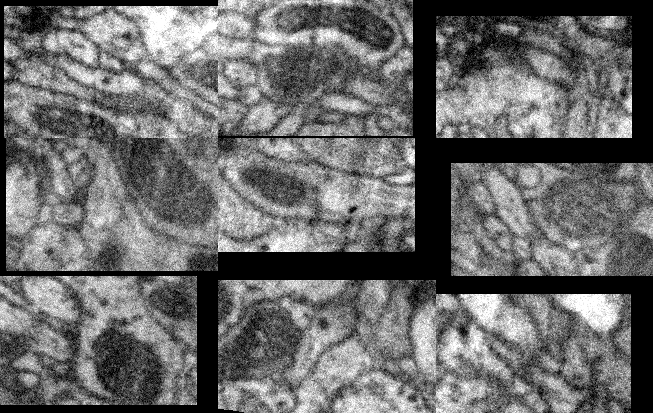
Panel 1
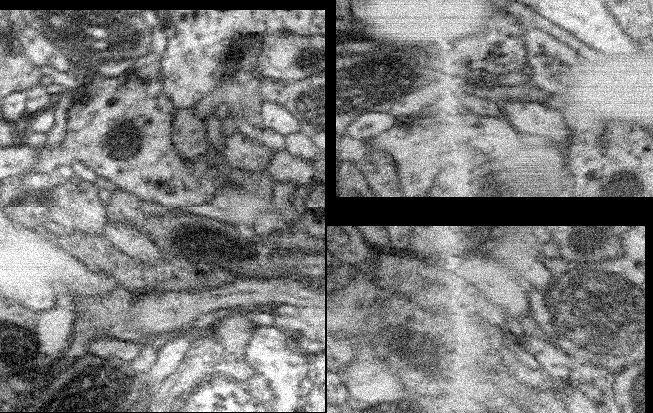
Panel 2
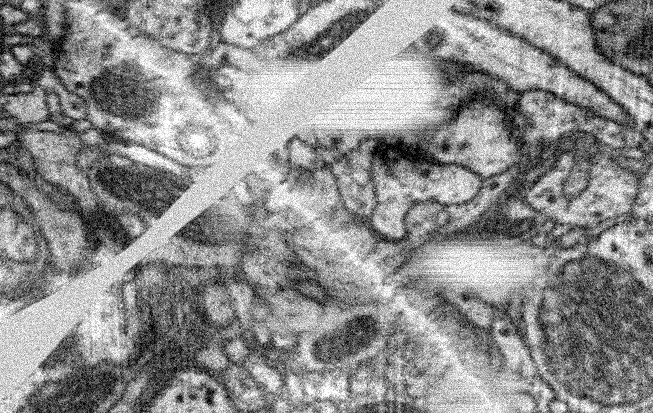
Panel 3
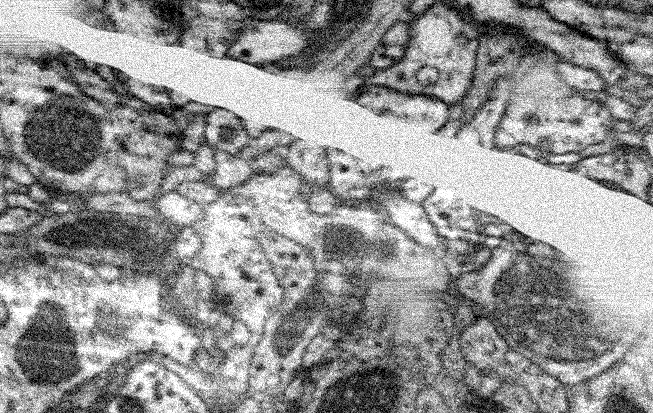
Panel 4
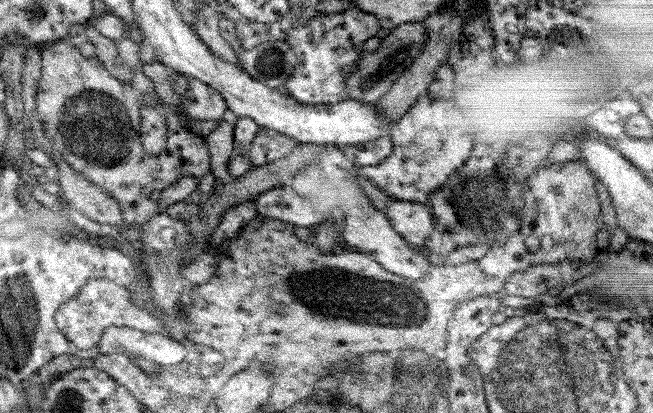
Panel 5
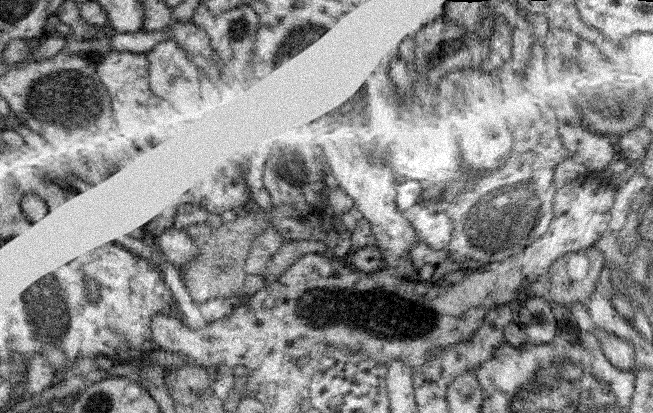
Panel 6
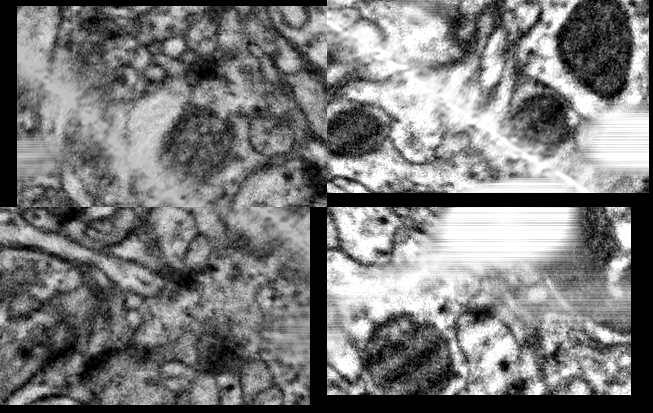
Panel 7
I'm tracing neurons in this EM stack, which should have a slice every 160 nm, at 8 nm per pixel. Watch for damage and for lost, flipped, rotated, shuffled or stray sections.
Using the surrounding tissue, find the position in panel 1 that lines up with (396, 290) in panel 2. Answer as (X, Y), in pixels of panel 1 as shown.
(152, 112)

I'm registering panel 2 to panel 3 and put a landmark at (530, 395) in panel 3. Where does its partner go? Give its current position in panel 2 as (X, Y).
(537, 361)

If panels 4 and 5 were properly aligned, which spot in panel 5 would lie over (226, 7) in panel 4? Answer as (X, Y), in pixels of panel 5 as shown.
(246, 64)

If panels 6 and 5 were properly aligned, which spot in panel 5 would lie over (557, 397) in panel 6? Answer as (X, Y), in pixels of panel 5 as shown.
(542, 355)

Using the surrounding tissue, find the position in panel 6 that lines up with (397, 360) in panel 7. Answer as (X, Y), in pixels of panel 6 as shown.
(492, 217)

